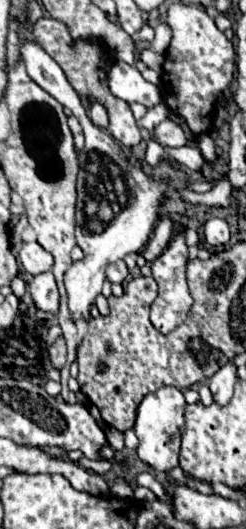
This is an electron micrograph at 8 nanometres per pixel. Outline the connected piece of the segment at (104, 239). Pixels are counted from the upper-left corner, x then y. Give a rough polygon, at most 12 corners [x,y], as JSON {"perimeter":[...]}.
{"perimeter":[[24,40],[28,76],[80,120],[70,320],[88,320],[106,268],[144,248],[166,182],[134,172],[66,74]]}

